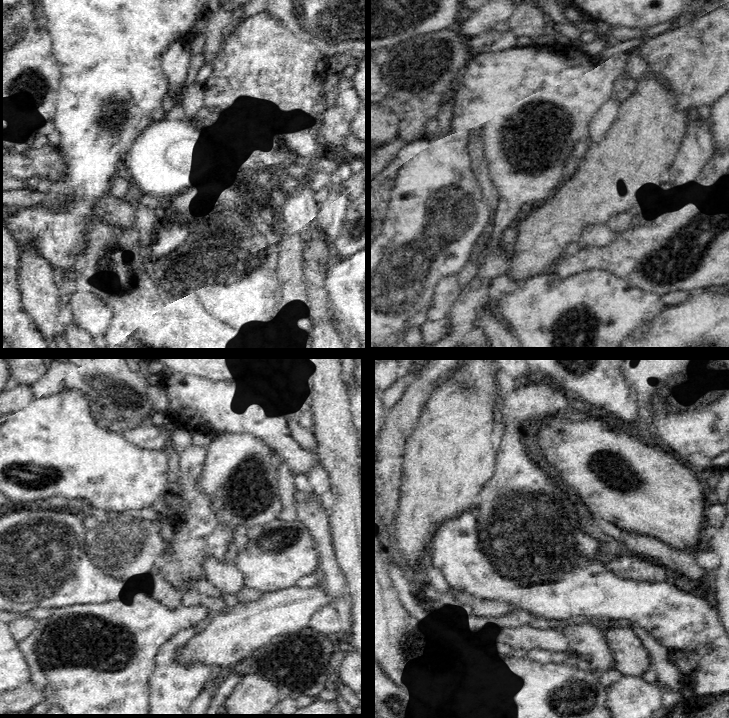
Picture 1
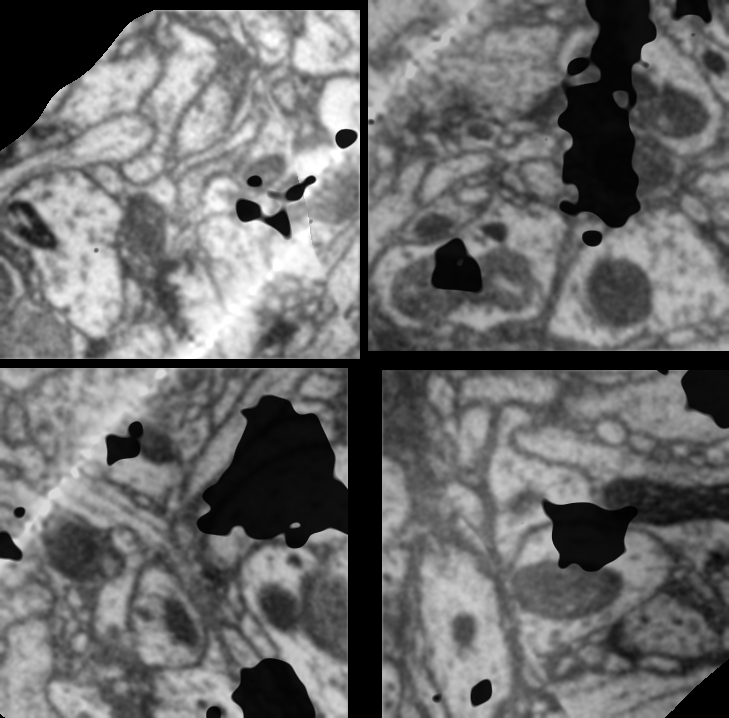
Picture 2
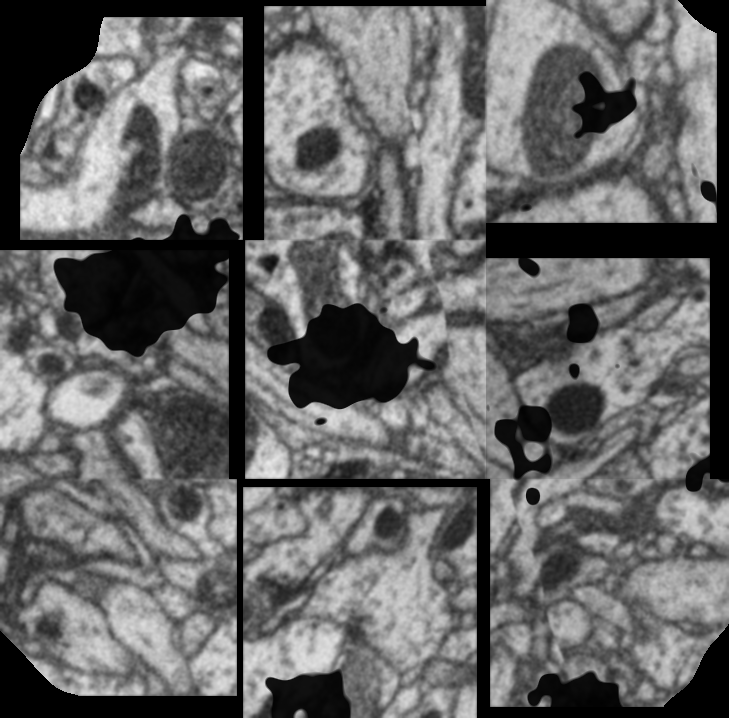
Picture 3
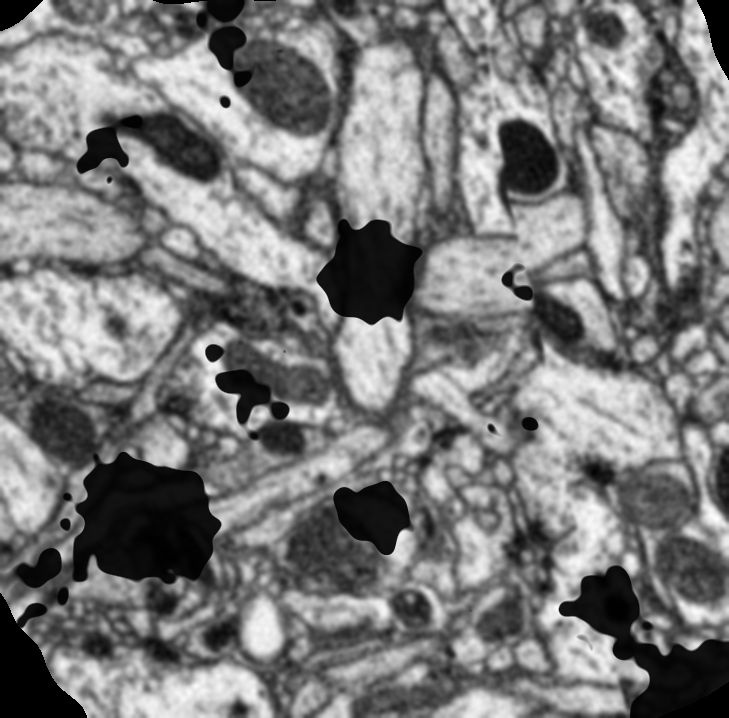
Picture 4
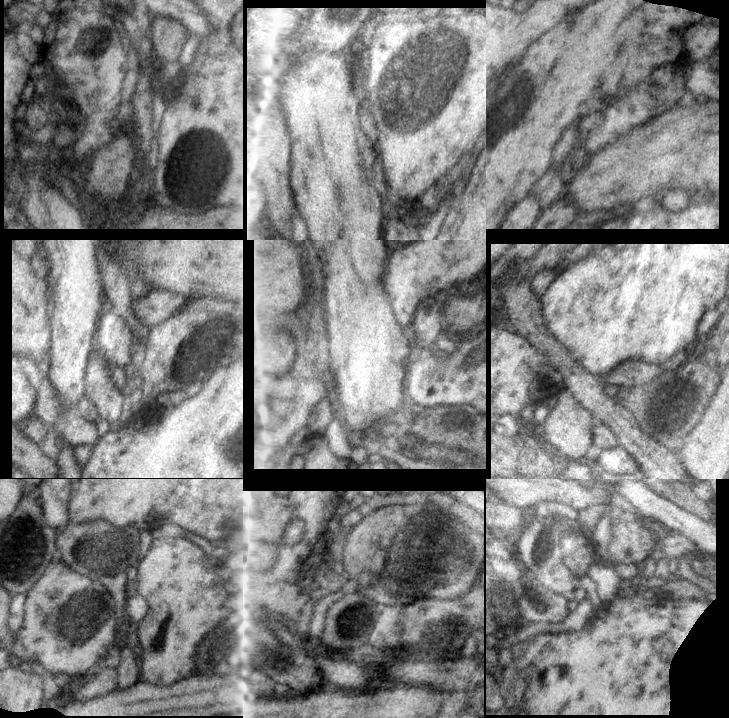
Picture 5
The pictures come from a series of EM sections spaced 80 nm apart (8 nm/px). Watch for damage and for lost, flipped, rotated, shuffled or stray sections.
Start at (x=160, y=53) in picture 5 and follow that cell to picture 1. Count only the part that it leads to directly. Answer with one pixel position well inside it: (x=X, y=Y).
(x=632, y=659)

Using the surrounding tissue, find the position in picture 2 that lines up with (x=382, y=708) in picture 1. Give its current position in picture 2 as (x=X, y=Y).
(x=96, y=626)

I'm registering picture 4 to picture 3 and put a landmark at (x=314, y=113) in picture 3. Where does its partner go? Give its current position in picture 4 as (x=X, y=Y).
(x=78, y=309)

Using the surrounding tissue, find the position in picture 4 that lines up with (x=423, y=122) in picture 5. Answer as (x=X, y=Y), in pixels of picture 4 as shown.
(x=284, y=125)

